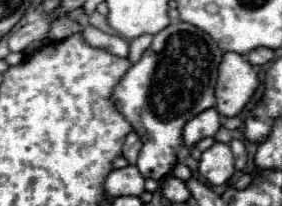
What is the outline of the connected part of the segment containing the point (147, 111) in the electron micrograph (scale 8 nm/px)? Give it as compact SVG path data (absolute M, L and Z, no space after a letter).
M179 22L155 34L141 60L131 64L125 76L115 84L111 98L117 110L133 126L133 132L141 138L137 168L141 164L143 178L153 178L157 182L163 180L177 164L185 122L215 106L213 90L221 58L223 50L209 34L193 24Z

